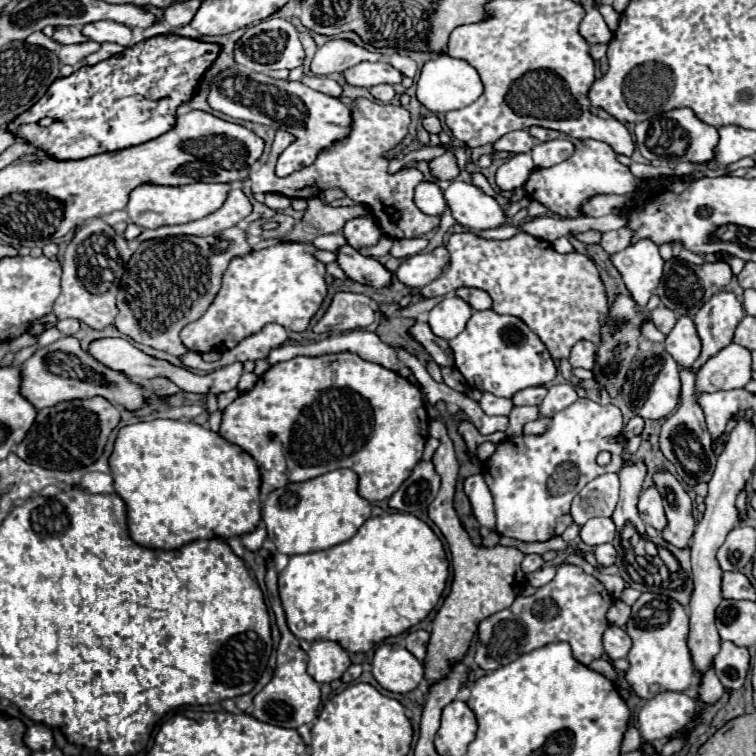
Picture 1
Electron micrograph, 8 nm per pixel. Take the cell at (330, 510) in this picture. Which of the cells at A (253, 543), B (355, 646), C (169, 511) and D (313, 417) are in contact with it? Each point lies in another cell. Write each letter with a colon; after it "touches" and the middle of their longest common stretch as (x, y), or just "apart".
A: touches (265, 530)
B: touches (334, 544)
C: touches (261, 510)
D: touches (321, 475)

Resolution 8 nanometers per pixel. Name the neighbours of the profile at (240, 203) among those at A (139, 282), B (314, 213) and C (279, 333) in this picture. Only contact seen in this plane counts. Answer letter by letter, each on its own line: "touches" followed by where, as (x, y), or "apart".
A: touches (189, 234)
B: apart
C: apart

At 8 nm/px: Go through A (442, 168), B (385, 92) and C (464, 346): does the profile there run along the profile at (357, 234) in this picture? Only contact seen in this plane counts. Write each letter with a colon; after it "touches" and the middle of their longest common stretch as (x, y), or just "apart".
A: apart
B: apart
C: apart

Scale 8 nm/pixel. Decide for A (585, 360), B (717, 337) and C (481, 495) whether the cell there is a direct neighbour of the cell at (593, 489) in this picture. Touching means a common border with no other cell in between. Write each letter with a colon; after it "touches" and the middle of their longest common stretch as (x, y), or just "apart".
A: apart
B: apart
C: apart

